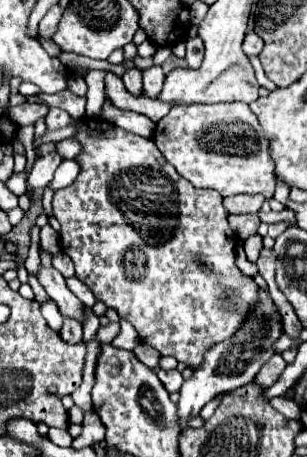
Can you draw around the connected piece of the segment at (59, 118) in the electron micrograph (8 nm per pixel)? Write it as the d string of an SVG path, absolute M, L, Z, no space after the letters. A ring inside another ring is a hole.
M50 109L46 115L48 129L62 129L62 127L70 125L70 121L72 121L72 117L62 109Z

